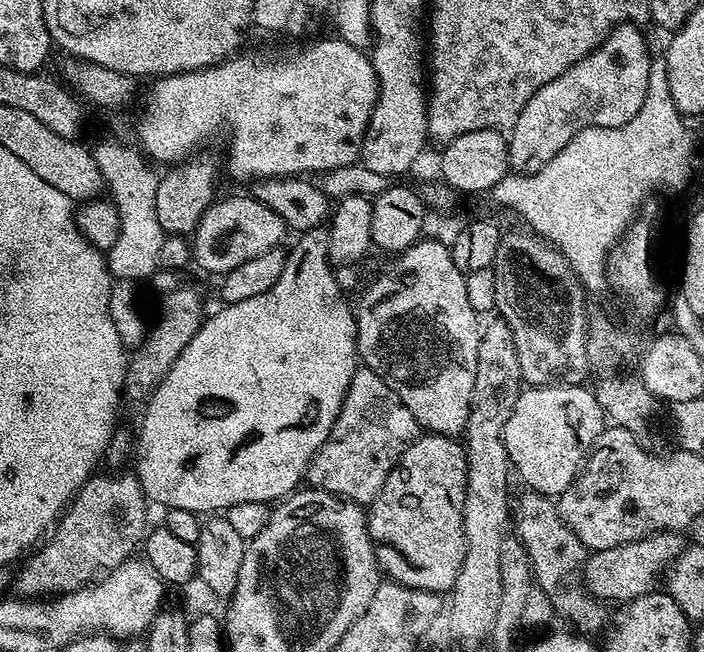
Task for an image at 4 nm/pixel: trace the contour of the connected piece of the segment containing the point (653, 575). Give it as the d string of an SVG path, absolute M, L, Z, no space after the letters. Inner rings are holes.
M658 532L634 542L593 551L587 557L582 569L583 577L585 575L588 580L587 591L602 602L620 600L619 603L622 604L655 591L659 576L661 579L669 564L683 552L684 542L681 542L680 538L677 533Z

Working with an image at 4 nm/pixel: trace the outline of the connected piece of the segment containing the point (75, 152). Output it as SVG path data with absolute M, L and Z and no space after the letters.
M8 110L8 144L6 150L14 154L38 178L42 178L44 184L49 184L53 192L66 194L70 202L85 202L97 199L105 191L103 174L96 165L93 153L88 148L84 149L82 143L75 139L67 140L59 137L50 127L44 126L42 122L28 114L24 110Z

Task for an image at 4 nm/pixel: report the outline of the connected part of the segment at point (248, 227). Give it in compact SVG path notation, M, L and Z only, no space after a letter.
M228 196L225 200L217 199L201 216L196 229L190 236L191 259L200 268L208 272L223 274L234 270L234 266L242 266L242 262L250 262L250 258L258 258L258 254L266 254L272 248L280 248L280 239L286 235L286 229L280 212L275 207L267 208L260 200L251 200L248 196Z

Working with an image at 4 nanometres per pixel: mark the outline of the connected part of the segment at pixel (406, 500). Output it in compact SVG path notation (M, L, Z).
M420 434L400 455L394 471L367 509L368 533L376 548L376 559L383 571L398 584L418 590L447 593L455 584L466 558L463 528L464 487L467 486L465 445L451 436Z

